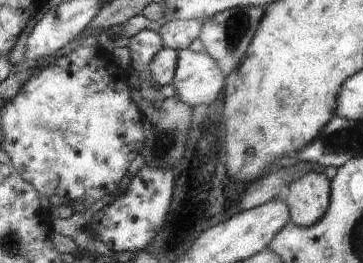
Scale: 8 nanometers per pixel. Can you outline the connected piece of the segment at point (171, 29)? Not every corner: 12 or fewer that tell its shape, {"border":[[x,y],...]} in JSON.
{"border":[[205,19],[168,20],[159,34],[173,50],[188,49]]}

